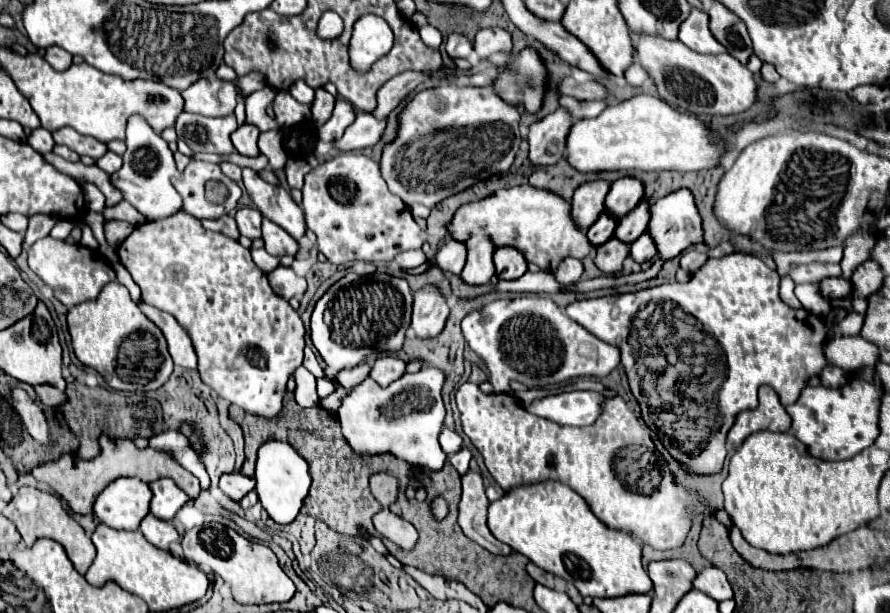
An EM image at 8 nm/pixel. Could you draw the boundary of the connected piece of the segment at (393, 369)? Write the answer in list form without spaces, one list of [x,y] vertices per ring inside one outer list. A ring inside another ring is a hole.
[[[386,355],[386,357],[376,359],[376,363],[374,363],[372,371],[370,371],[370,377],[372,377],[378,385],[388,387],[392,381],[396,381],[396,379],[404,373],[404,369],[406,369],[406,363],[404,363],[402,359]]]

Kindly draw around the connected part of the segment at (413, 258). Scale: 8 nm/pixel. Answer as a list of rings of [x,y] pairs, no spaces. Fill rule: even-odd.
[[[416,249],[416,251],[404,251],[400,255],[396,255],[394,259],[402,269],[414,269],[414,267],[420,267],[424,261],[426,261],[426,255],[422,253],[422,249]]]

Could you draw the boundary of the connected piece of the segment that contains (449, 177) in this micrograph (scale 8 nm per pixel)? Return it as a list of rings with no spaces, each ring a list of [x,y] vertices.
[[[442,85],[434,89],[420,91],[400,113],[400,131],[394,143],[384,147],[380,171],[388,189],[398,195],[406,205],[422,203],[426,207],[434,207],[434,203],[464,191],[480,179],[486,179],[498,171],[506,171],[518,145],[520,137],[520,111],[506,103],[496,91],[490,87],[462,87],[462,85]]]

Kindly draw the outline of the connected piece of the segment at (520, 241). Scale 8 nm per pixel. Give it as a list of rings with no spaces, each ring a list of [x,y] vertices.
[[[530,185],[500,189],[480,201],[458,207],[452,221],[446,225],[446,231],[458,243],[466,243],[470,235],[484,231],[494,247],[514,247],[528,263],[538,265],[540,271],[546,273],[554,273],[558,263],[570,257],[570,253],[574,257],[586,257],[594,249],[586,239],[586,231],[578,229],[570,219],[570,201]]]

